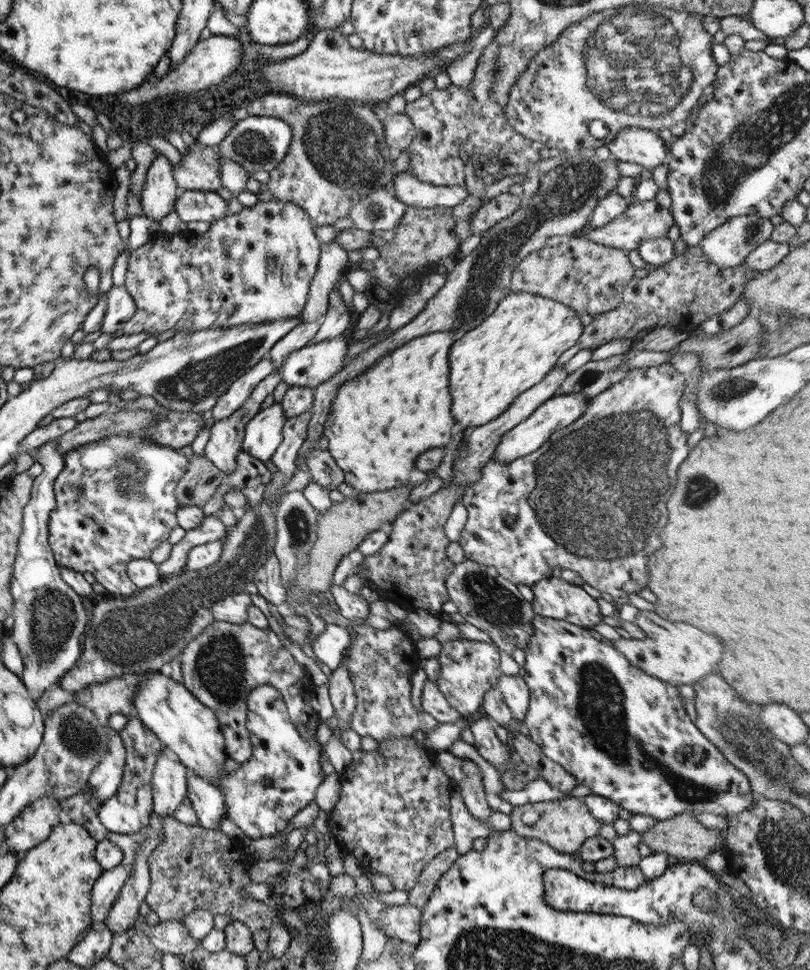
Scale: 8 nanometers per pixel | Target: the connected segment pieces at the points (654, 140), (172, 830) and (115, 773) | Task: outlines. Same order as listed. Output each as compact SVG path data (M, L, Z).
M627 127L619 130L615 138L606 144L610 156L619 162L634 162L652 170L665 158L664 140L655 131L641 127Z
M171 817L162 818L163 834L159 846L149 857L149 886L144 896L148 910L153 910L161 921L179 921L193 909L208 910L212 916L227 913L233 922L241 922L248 927L254 948L259 951L266 949L268 935L274 916L271 906L266 901L257 901L244 896L244 886L253 881L247 877L247 869L263 859L250 856L243 852L242 841L227 837L218 830L207 830L196 826L185 826Z
M110 731L107 754L88 774L86 786L91 791L91 799L101 805L109 799L121 785L124 767L124 746L117 731Z

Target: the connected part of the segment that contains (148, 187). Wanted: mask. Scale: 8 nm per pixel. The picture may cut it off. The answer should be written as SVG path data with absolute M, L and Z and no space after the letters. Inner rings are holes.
M157 152L147 169L139 202L145 217L159 222L172 210L178 190L172 175L172 165Z

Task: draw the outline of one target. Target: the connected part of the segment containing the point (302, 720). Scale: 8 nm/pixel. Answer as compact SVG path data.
M213 619L177 657L183 680L180 683L217 717L226 754L231 760L241 764L251 754L245 709L247 695L254 686L269 684L278 690L297 732L307 740L314 738L321 723L314 705L316 686L309 676L304 675L302 666L287 652L273 631L259 629L248 622L238 625Z

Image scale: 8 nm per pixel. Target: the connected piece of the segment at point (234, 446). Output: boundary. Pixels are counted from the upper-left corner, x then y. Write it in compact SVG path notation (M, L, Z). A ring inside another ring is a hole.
M276 370L269 376L265 376L237 410L227 418L215 421L209 428L210 435L204 449L204 456L215 465L215 468L227 474L225 478L235 470L235 456L243 440L245 424L259 411L261 402L281 382L279 377L281 374L277 374Z

